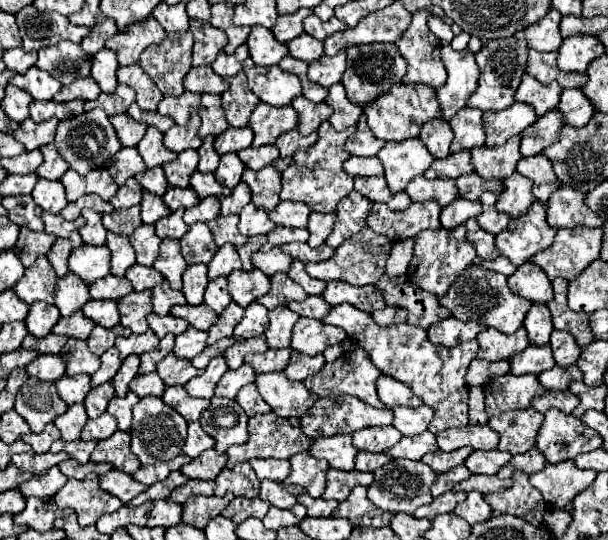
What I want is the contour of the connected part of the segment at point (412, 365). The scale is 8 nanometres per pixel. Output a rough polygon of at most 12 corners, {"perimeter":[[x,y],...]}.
{"perimeter":[[351,304],[343,328],[383,374],[435,410],[433,434],[469,424],[465,372],[477,340],[433,346],[409,324],[379,326]]}

